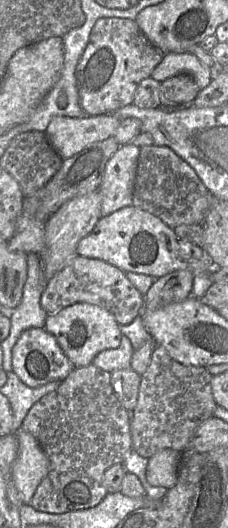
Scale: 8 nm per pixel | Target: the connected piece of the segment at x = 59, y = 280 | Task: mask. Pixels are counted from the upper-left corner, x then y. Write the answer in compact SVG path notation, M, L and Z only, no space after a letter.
M81 256L72 258L48 280L40 297L40 305L47 314L76 303L89 303L104 308L120 325L130 324L143 311L143 296L123 271L106 262Z

